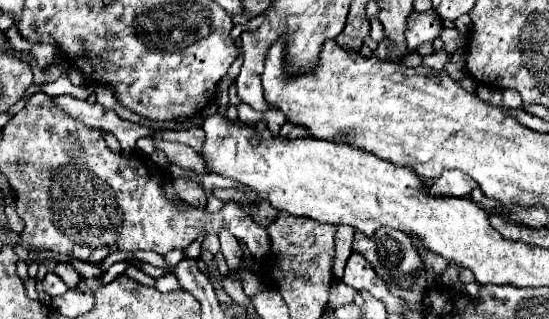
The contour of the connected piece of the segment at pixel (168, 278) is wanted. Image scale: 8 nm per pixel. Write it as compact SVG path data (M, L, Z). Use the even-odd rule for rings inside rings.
M166 273L162 275L160 279L156 279L156 285L154 285L158 291L162 293L168 293L168 291L176 291L176 289L182 289L180 283L176 283L176 277L172 273Z

